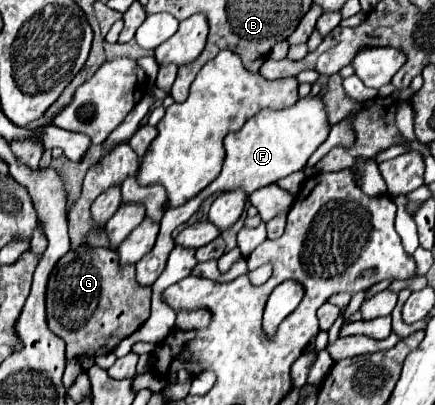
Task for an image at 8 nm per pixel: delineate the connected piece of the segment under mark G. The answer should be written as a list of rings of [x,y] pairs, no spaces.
[[[80,245],[80,249],[70,249],[66,257],[60,257],[56,269],[52,269],[52,277],[48,279],[46,287],[46,319],[48,327],[54,335],[62,337],[66,343],[66,359],[78,359],[82,355],[100,357],[114,351],[114,347],[124,339],[130,337],[150,315],[150,297],[152,289],[142,287],[136,281],[134,265],[120,267],[118,253],[112,249]]]

